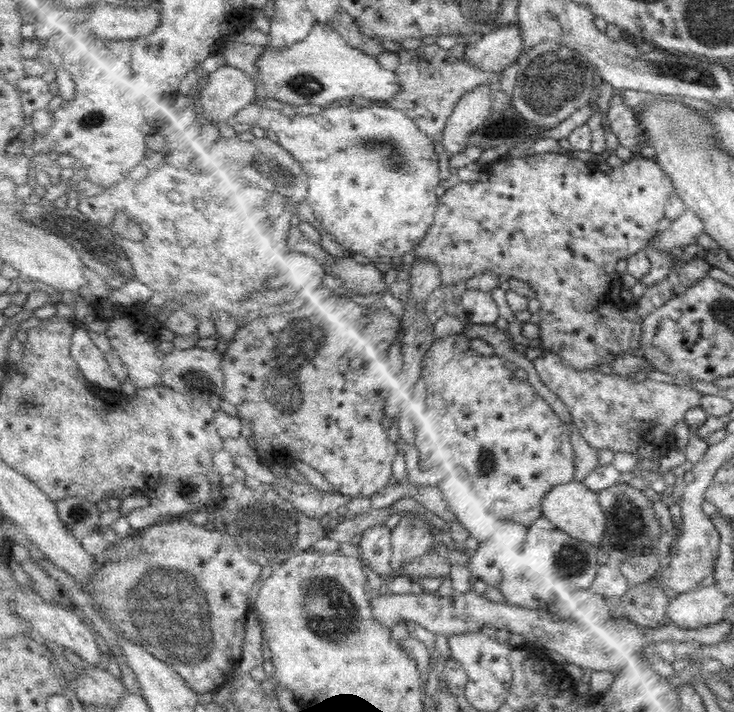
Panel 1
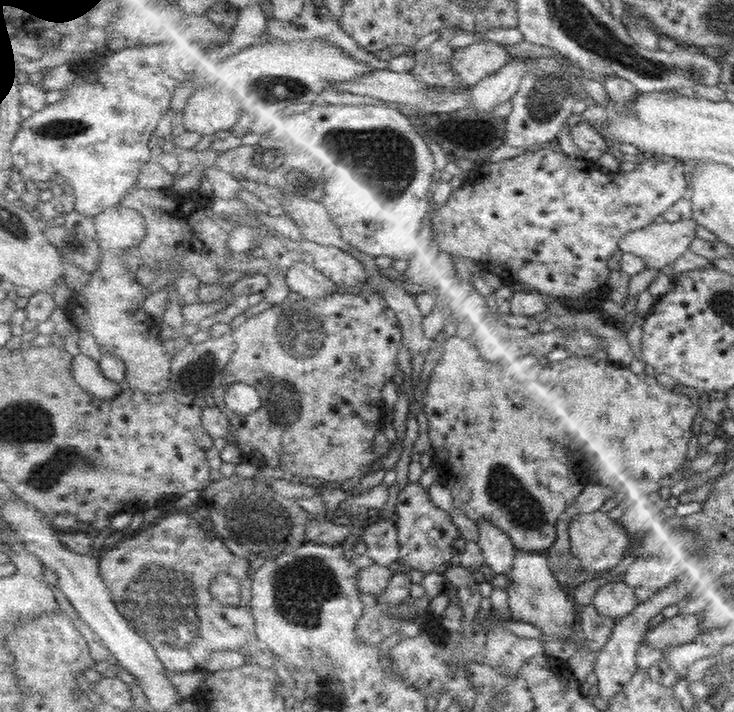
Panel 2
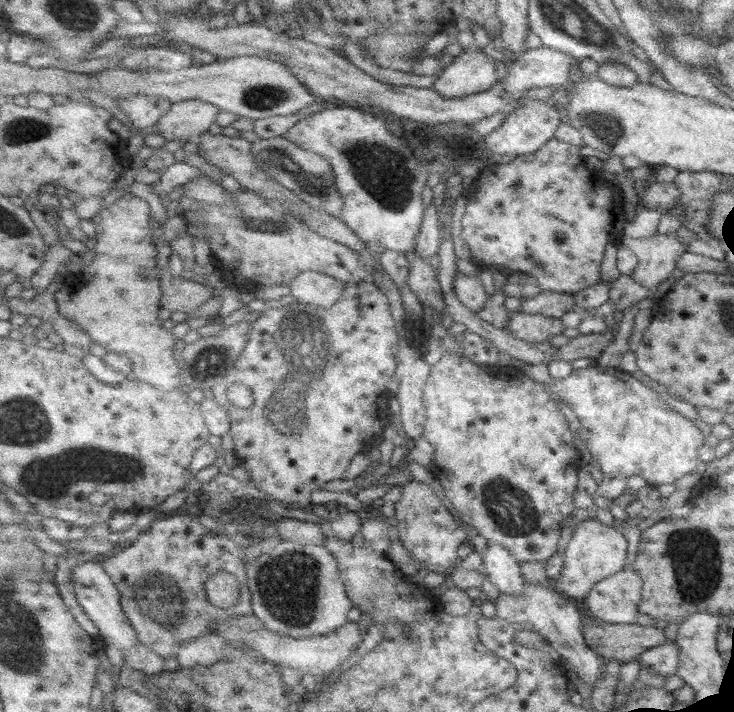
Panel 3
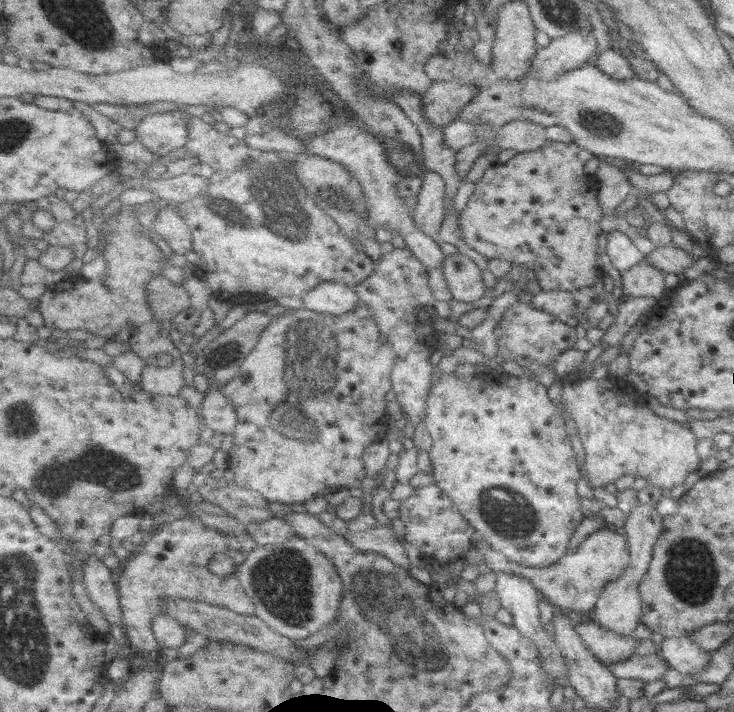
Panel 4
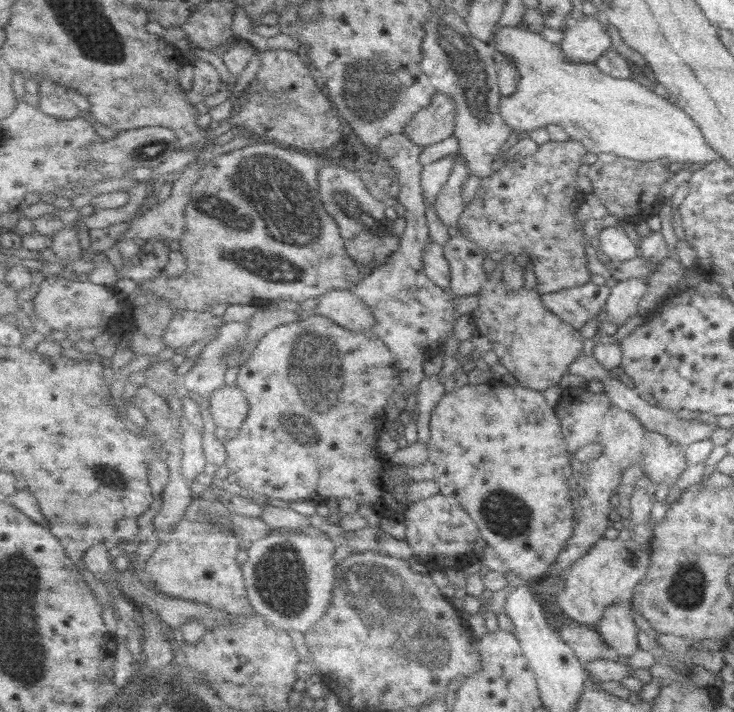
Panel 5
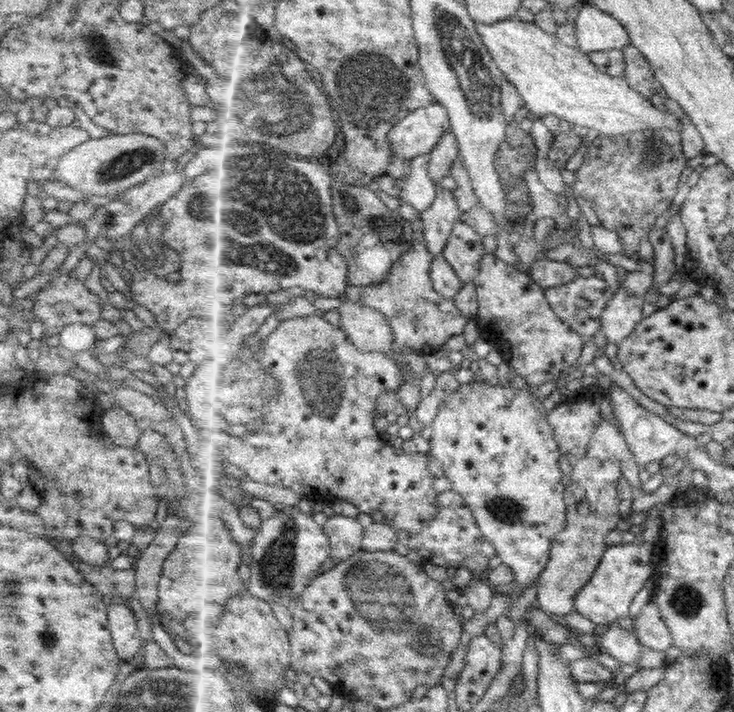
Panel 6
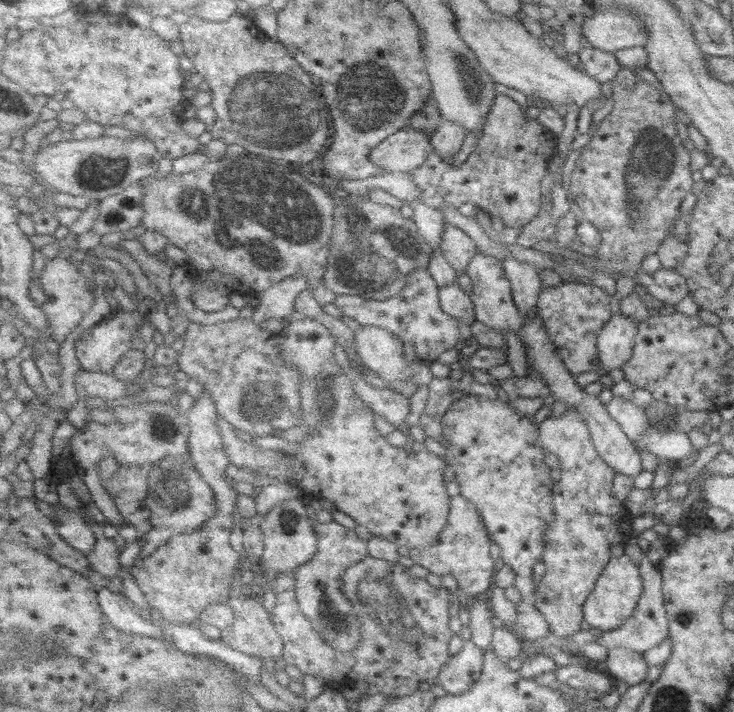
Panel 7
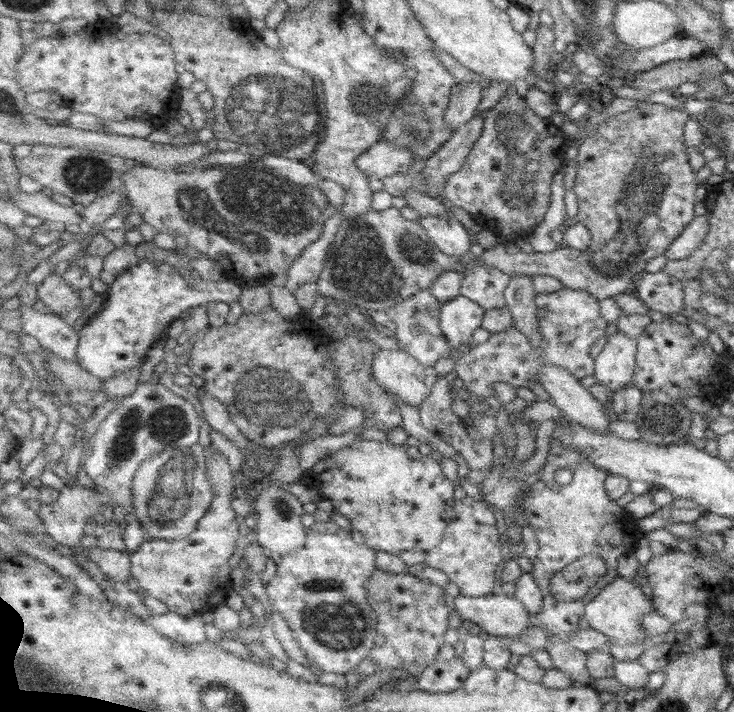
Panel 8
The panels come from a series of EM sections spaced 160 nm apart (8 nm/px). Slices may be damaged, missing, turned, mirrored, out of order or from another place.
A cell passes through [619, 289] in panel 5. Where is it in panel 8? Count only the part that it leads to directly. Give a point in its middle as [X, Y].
[616, 366]

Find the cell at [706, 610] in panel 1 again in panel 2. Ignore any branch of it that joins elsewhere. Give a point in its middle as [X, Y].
[681, 630]

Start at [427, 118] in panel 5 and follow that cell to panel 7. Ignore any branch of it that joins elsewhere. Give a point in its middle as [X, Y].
[409, 149]

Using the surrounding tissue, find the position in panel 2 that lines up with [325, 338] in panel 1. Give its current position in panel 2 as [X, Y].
[316, 329]

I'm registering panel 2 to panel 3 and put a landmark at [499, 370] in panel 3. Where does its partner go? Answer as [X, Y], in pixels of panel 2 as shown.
[505, 371]

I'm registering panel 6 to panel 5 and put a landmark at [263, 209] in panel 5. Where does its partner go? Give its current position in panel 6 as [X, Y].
[263, 205]

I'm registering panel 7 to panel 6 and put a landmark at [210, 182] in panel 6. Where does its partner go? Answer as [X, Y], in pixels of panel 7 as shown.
[207, 178]

